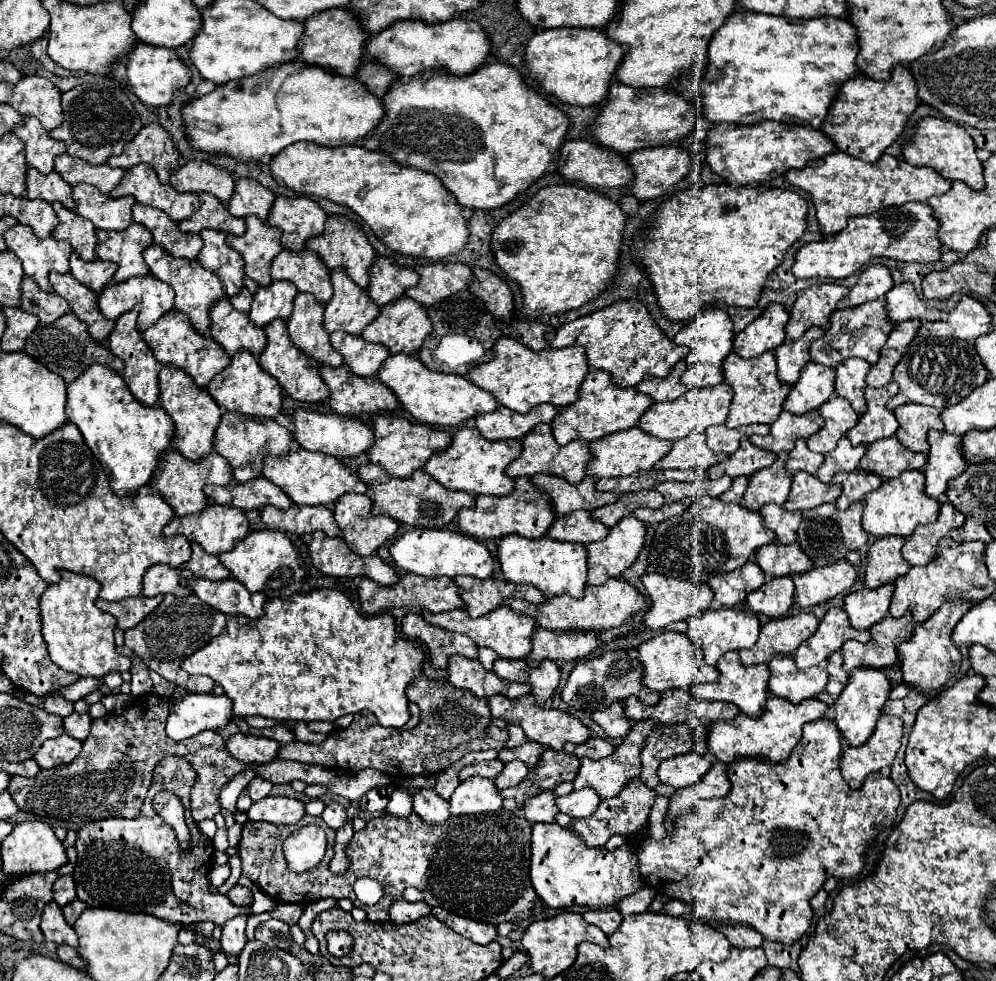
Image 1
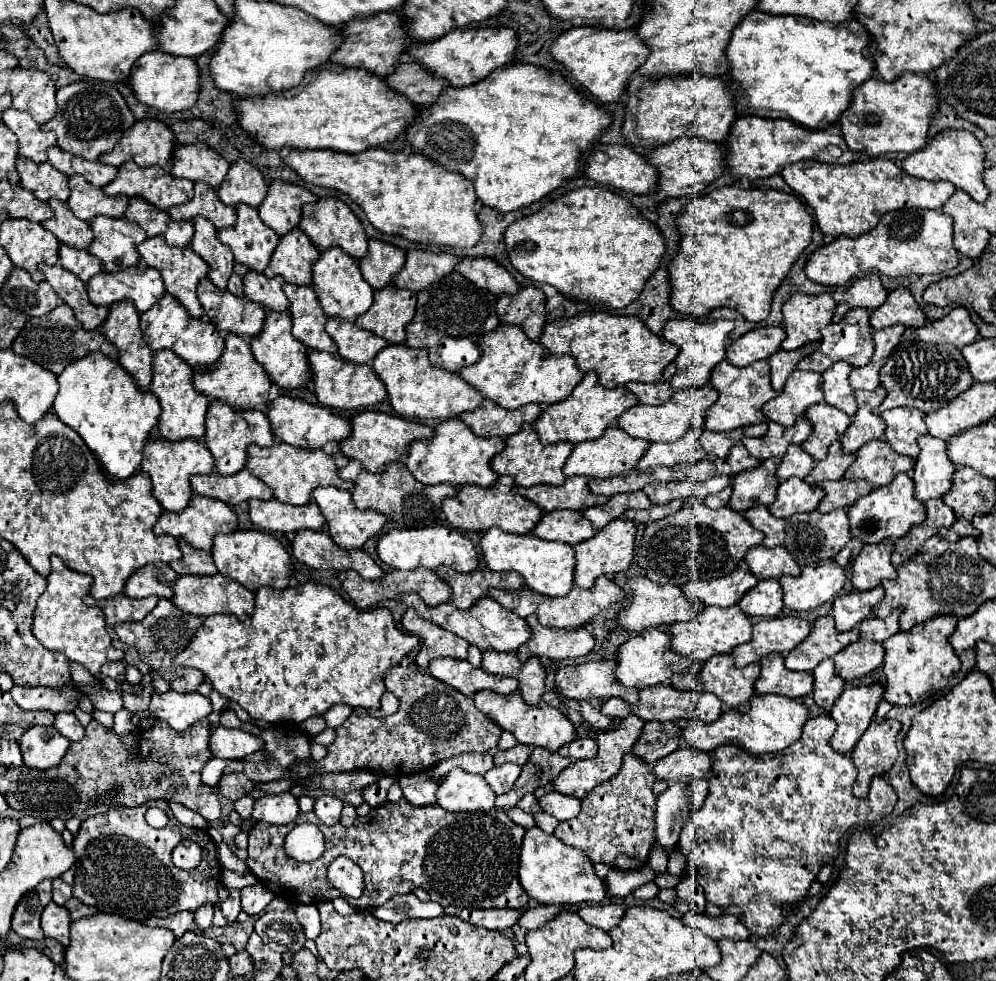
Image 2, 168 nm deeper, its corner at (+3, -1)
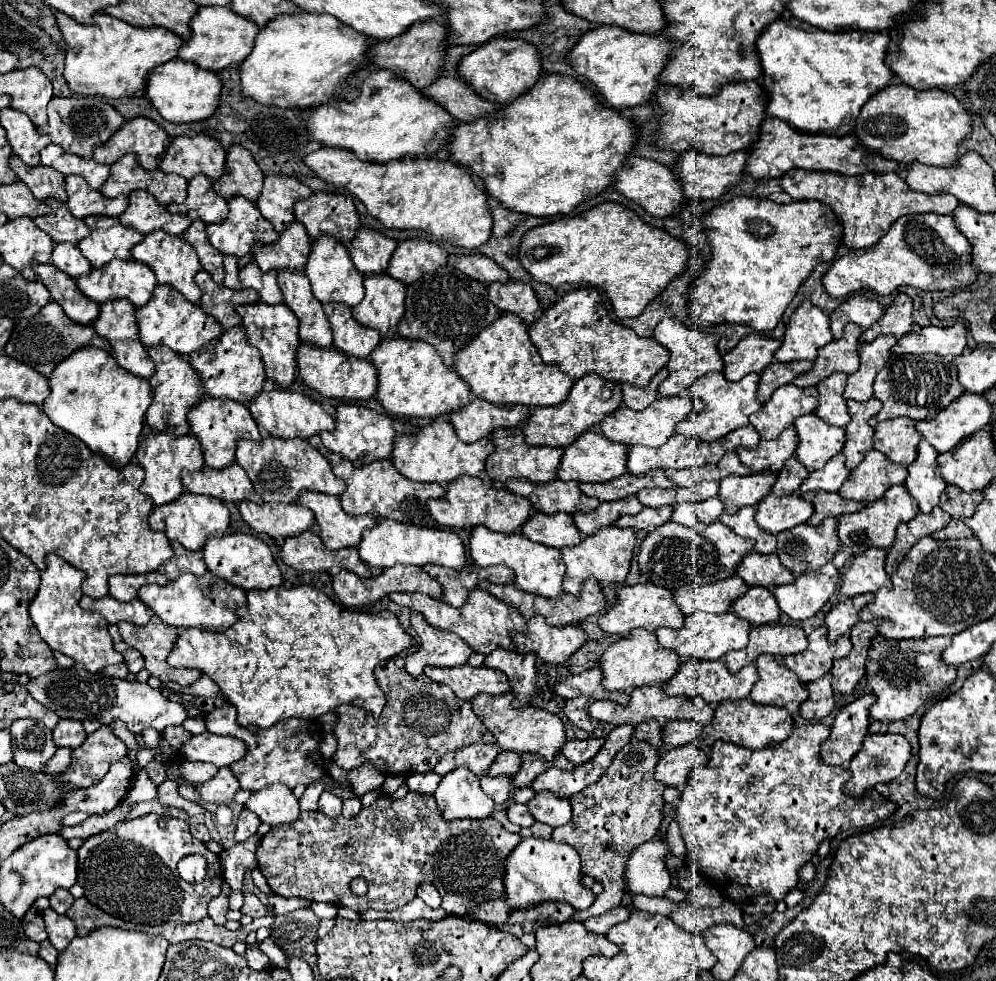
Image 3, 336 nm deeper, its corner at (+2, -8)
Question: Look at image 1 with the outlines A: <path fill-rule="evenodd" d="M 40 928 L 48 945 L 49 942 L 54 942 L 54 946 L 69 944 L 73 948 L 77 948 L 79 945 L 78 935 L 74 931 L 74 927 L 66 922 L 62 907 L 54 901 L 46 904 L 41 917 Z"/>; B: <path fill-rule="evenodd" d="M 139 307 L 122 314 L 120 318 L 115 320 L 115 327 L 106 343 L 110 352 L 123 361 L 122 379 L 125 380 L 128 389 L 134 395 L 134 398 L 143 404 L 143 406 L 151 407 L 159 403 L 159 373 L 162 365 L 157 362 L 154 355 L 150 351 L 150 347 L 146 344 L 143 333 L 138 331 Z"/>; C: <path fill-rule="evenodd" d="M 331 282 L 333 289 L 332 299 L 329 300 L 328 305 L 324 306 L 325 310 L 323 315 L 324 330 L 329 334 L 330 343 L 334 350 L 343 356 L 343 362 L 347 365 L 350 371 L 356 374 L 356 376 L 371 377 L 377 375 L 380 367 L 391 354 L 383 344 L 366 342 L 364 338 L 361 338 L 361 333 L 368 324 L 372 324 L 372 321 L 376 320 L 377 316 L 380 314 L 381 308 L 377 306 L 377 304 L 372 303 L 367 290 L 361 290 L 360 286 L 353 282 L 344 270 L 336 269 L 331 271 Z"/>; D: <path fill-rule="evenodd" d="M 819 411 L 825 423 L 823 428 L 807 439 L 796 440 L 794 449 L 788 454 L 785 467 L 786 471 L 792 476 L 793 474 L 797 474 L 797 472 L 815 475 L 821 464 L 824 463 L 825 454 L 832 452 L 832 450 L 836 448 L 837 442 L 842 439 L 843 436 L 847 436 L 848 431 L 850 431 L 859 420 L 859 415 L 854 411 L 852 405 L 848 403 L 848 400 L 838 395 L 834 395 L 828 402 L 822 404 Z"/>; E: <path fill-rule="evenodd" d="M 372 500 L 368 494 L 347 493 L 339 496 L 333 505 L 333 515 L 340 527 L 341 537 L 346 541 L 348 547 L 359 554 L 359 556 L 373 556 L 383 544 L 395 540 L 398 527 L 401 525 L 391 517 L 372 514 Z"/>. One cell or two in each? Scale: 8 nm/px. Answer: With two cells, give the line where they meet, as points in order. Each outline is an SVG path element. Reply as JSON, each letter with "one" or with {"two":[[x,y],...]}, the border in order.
{"A":"one","B":"one","C":{"two":[[329,334],[332,331],[341,330],[360,336]]},"D":{"two":[[806,439],[806,444],[813,451],[824,455]]},"E":"one"}

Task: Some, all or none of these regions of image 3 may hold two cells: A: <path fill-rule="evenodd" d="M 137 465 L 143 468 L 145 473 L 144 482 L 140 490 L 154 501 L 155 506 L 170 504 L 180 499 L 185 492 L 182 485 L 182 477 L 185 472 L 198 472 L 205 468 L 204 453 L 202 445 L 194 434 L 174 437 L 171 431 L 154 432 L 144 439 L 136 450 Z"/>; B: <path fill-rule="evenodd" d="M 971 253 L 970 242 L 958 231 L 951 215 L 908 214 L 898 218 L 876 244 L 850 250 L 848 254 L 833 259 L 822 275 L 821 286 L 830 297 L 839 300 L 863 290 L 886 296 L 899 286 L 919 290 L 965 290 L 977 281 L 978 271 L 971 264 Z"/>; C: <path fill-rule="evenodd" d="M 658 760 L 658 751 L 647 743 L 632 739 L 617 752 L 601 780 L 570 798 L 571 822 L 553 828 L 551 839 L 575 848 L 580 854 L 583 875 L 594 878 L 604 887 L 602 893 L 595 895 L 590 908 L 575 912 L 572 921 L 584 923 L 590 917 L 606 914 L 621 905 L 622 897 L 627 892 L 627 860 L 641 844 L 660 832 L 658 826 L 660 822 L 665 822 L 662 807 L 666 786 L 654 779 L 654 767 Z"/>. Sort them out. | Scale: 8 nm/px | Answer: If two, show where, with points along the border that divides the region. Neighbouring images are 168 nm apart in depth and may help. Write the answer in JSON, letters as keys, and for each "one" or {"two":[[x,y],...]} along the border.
{"A":"one","B":"one","C":"one"}

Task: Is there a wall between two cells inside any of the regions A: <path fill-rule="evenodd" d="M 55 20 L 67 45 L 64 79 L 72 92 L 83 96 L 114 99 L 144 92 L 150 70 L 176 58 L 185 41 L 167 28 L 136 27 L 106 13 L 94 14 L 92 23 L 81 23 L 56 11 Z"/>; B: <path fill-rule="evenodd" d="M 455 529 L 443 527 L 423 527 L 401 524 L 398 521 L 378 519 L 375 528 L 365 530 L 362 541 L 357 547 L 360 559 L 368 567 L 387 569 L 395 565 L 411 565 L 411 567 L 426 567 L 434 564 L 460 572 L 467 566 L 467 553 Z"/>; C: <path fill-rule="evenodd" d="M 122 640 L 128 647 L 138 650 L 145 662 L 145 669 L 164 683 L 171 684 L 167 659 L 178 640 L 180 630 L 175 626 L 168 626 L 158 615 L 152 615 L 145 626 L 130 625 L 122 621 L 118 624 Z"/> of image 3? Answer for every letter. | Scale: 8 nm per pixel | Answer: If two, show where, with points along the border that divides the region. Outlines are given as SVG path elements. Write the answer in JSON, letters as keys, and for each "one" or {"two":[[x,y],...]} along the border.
{"A":"one","B":"one","C":"one"}

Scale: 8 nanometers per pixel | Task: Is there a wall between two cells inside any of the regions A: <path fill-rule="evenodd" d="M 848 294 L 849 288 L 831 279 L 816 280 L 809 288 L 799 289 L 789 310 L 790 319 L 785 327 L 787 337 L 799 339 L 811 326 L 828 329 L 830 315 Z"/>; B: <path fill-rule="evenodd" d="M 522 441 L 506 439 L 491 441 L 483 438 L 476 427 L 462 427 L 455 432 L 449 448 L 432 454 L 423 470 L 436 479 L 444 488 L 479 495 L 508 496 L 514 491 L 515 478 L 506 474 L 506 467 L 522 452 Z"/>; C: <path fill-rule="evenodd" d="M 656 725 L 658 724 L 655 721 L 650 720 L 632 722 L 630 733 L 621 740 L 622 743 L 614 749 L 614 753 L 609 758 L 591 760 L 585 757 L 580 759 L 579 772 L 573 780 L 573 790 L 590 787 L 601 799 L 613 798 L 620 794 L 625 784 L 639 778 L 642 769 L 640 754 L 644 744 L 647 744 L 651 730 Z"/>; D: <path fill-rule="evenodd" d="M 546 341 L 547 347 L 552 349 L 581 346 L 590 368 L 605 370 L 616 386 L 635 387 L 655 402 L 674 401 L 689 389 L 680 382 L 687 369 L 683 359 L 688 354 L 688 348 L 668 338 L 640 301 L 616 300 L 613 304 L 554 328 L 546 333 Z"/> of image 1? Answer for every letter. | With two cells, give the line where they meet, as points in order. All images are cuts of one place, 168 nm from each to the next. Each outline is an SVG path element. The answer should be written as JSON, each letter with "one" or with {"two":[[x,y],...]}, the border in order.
{"A":"one","B":"one","C":"one","D":{"two":[[682,360],[680,359],[663,377],[653,376],[645,378],[635,387]]}}

